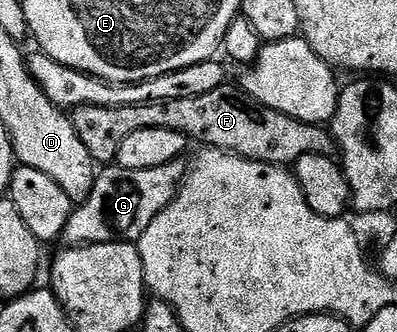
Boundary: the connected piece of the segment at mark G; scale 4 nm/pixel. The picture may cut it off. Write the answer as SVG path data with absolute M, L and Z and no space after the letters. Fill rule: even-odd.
M184 158L166 162L166 166L150 166L150 170L126 170L119 166L101 167L97 171L96 181L90 194L73 207L64 227L63 243L68 246L79 246L81 244L118 244L139 241L146 226L150 226L150 222L154 222L154 218L158 218L158 214L162 214L162 210L166 210L170 202L174 202L174 198L180 192L180 185L187 177L189 167L189 161Z

